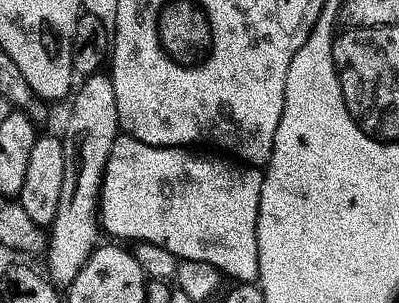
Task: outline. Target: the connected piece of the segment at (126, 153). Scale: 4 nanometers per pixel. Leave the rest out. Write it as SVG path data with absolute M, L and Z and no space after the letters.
M127 135L121 136L120 140L116 142L116 146L112 148L112 154L104 172L104 185L100 188L98 224L101 230L107 236L109 233L112 236L109 238L115 239L117 242L128 243L124 241L136 241L135 243L160 245L181 260L197 260L199 263L212 265L225 278L237 277L237 282L240 283L255 282L260 276L260 264L258 263L258 219L260 218L260 204L262 203L264 173L259 168L245 167L243 164L233 163L231 160L228 161L223 161L220 157L199 157L196 151L189 151L184 147L159 149L153 145L136 141Z

